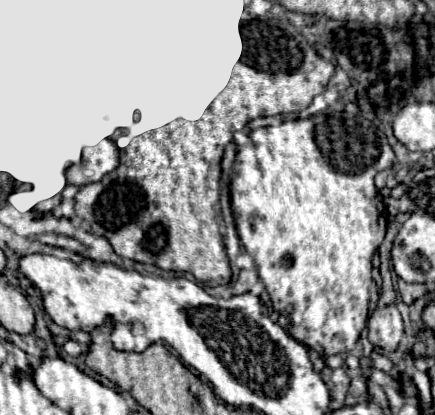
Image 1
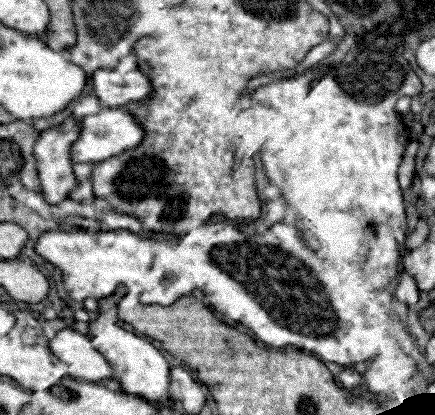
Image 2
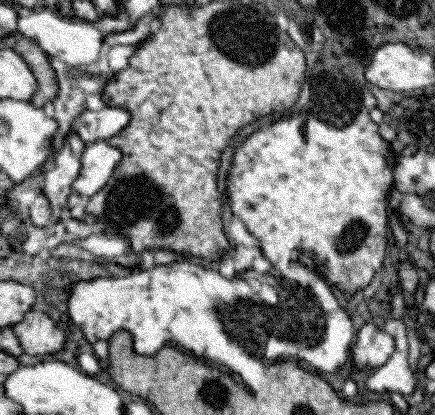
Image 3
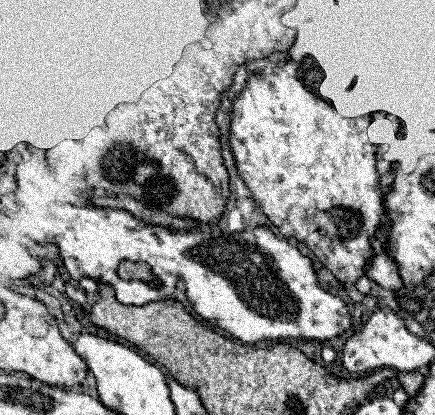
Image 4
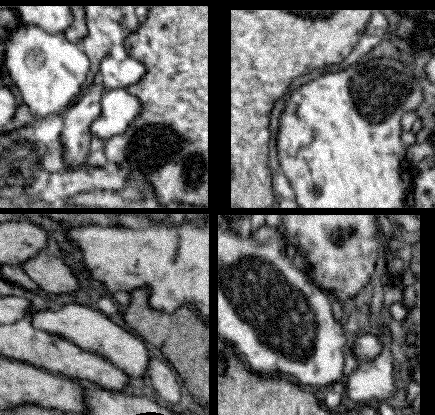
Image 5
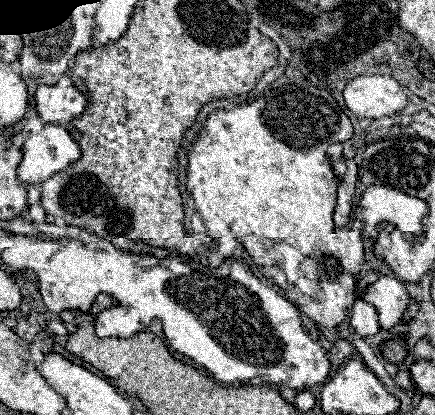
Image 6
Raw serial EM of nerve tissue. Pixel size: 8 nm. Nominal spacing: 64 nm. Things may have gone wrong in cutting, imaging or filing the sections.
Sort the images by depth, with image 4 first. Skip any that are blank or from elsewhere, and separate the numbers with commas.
4, 6, 2, 1, 5, 3

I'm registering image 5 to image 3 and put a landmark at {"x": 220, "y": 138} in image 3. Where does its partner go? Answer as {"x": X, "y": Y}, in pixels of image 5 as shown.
{"x": 274, "y": 89}

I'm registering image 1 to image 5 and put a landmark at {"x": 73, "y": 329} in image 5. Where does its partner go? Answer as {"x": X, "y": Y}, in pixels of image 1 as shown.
{"x": 44, "y": 382}

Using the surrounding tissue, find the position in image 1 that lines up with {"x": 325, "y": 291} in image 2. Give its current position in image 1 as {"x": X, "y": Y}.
{"x": 272, "y": 350}

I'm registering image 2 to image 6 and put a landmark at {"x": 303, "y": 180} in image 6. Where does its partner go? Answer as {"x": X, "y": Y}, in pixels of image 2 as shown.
{"x": 367, "y": 133}

